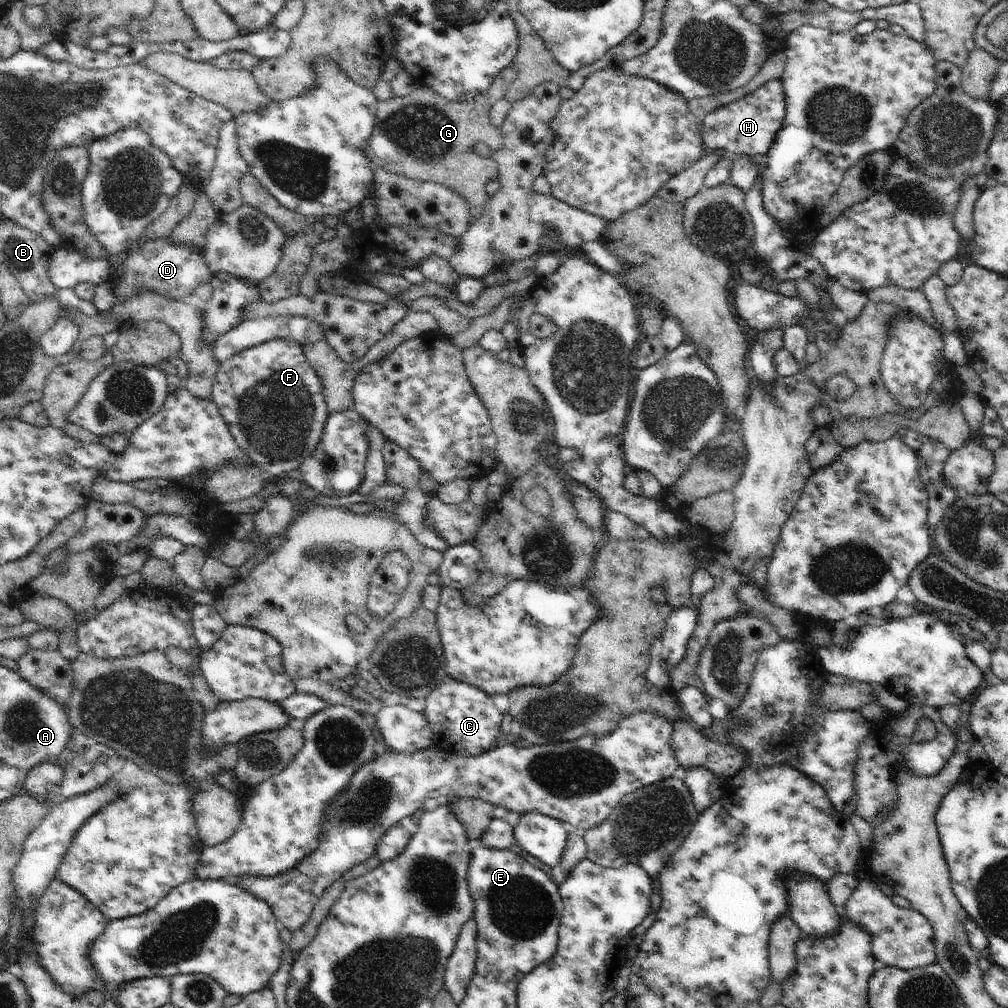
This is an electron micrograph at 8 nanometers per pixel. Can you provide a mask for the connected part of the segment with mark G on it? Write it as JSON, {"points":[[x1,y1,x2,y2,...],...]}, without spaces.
{"points":[[514,63,506,66,494,79,490,88,472,102,446,100,444,96,440,96,429,86,418,86,412,94,405,97,392,97,386,101,380,101,377,106,374,130,372,130,370,138,368,138,368,148,365,150,371,164,374,168,380,167,386,172,401,177,424,182,436,182,436,184,456,190,458,194,462,194,466,198,472,212,472,222,474,222,484,212,484,206,490,200,490,195,486,192,486,182,498,178,498,162,490,157,476,154,473,146,481,141,490,147,493,152,502,148,501,131,492,124,489,115,490,109,495,105,495,102,502,99,508,92,508,88,516,80,517,74]]}

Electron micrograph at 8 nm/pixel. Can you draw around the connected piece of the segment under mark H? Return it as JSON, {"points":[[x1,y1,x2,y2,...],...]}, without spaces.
{"points":[[770,80,770,82,764,83,760,88,745,94,742,98,721,106,716,110,713,110,705,116,702,120,703,132,702,140,706,148,712,148,712,150,723,150,727,154,735,156,749,156,753,158,764,159,775,141,779,130,784,126,784,117,786,116,786,102,784,87,781,80]]}

